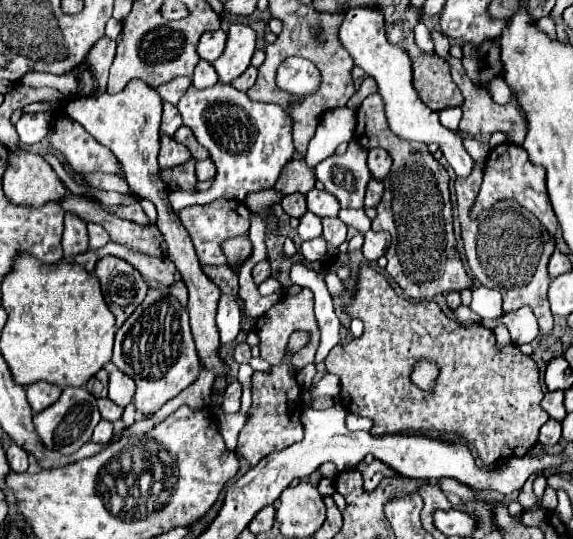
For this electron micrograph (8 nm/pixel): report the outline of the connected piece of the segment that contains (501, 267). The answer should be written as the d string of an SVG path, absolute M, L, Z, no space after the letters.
M463 139L463 145L467 147L469 155L475 161L475 169L471 171L469 177L455 179L459 221L463 229L463 243L465 243L469 267L475 279L483 287L497 289L503 295L505 311L515 311L523 305L529 305L539 321L541 333L549 333L553 327L553 315L551 315L549 301L547 301L547 289L551 281L547 273L547 263L549 263L551 253L555 251L555 239L549 235L549 231L539 223L539 219L531 211L527 211L513 199L495 201L491 209L483 211L483 215L479 215L477 219L471 219L469 213L481 187L489 145L477 139Z

